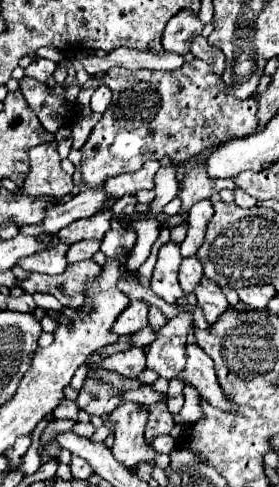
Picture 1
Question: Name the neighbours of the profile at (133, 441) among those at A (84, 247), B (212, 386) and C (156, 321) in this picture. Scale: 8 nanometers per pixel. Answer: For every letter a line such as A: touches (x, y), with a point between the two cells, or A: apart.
A: apart
B: apart
C: apart

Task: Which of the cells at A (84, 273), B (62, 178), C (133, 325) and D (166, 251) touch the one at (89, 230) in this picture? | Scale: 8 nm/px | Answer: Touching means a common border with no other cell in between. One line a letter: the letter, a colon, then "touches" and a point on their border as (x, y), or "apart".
A: apart
B: apart
C: apart
D: apart

